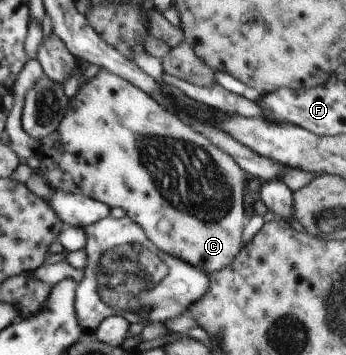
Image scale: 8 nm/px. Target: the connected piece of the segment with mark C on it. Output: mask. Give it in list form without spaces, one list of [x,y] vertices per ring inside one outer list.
[[[101,68],[98,74],[87,80],[82,84],[79,94],[75,98],[70,100],[70,110],[61,124],[61,128],[57,132],[53,132],[51,136],[57,136],[57,144],[63,146],[63,156],[61,158],[51,158],[47,156],[47,150],[45,154],[40,154],[41,166],[40,171],[48,178],[49,184],[53,190],[65,190],[65,192],[72,192],[73,194],[84,194],[90,196],[92,199],[101,201],[109,207],[119,206],[121,210],[125,210],[125,214],[131,218],[135,224],[139,224],[143,228],[143,232],[147,234],[147,238],[163,252],[171,254],[171,256],[177,256],[185,262],[189,262],[191,266],[203,270],[205,273],[214,273],[218,270],[227,268],[229,264],[233,263],[233,258],[237,256],[237,252],[241,250],[241,244],[243,244],[243,238],[241,238],[241,232],[243,232],[243,194],[245,194],[245,186],[247,186],[247,173],[235,162],[234,158],[231,158],[230,154],[221,150],[219,146],[215,146],[214,142],[205,138],[198,130],[193,130],[189,124],[183,122],[182,119],[177,118],[175,114],[171,114],[169,110],[165,110],[158,102],[155,102],[151,95],[148,95],[146,91],[136,87],[134,83],[127,82],[126,79],[121,78],[113,72]]]

